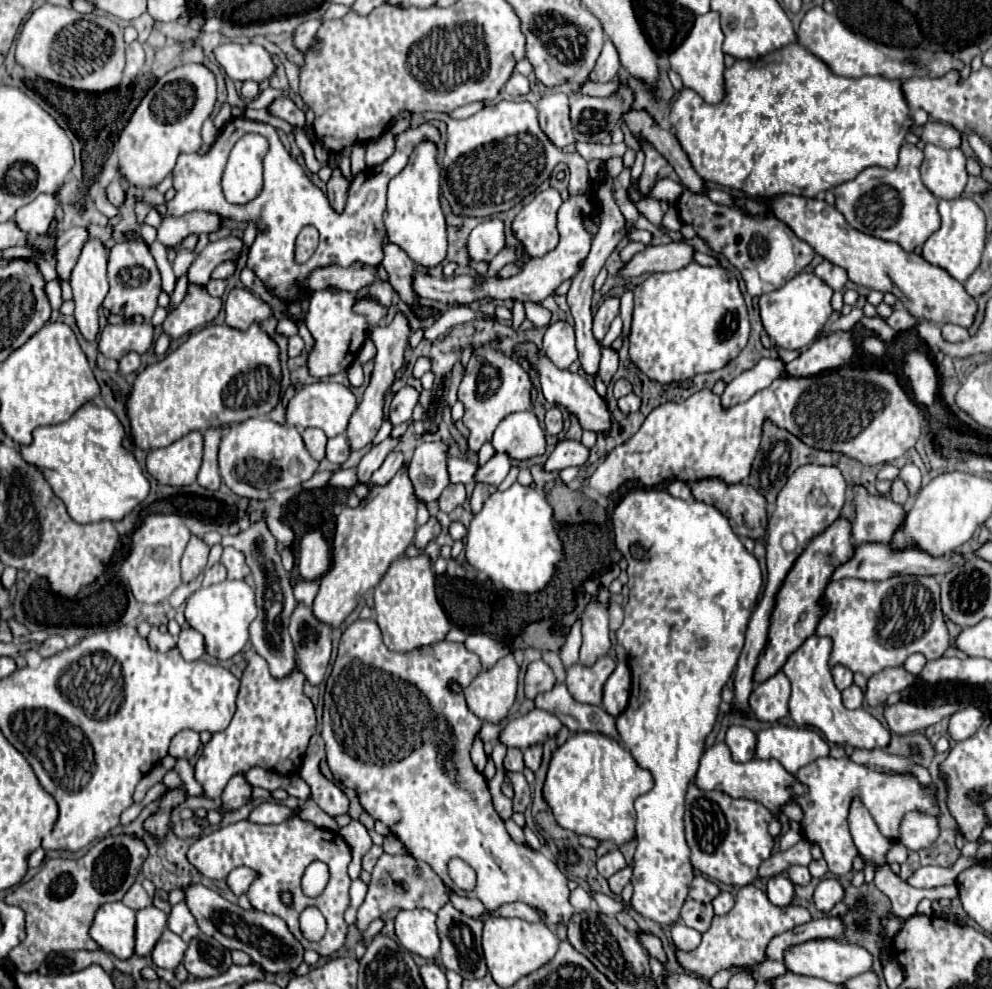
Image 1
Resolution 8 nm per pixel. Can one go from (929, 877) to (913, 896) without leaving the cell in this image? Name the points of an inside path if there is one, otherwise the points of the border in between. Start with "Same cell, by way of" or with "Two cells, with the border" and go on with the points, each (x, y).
Two cells, with the border (905, 881), (908, 886), (918, 888), (918, 890), (932, 890), (932, 888), (942, 888), (942, 886), (954, 886), (954, 888), (957, 888)

